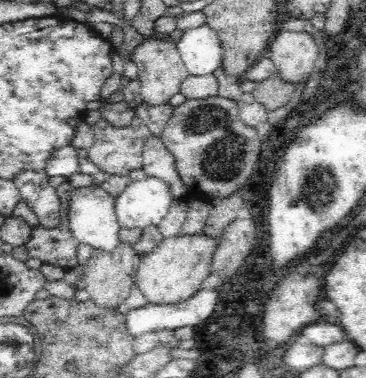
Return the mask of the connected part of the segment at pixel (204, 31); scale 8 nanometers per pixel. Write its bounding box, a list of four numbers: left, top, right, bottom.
[176,24,222,76]

